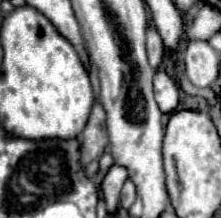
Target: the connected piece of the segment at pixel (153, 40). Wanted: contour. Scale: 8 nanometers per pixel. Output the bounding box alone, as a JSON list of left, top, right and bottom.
[147,29,163,69]

